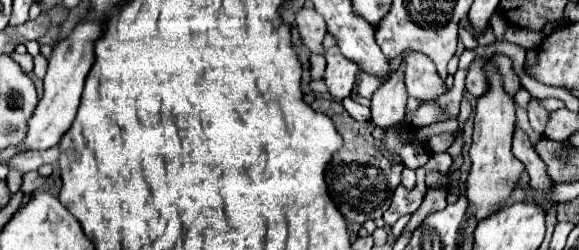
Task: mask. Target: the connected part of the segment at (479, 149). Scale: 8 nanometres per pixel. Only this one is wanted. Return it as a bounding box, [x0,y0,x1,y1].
[466,65,524,223]

